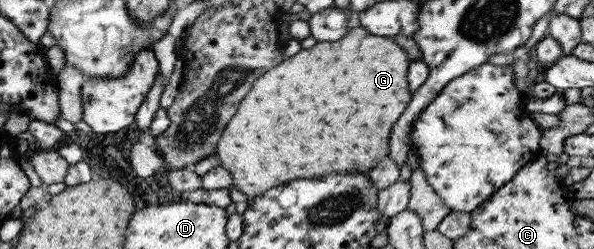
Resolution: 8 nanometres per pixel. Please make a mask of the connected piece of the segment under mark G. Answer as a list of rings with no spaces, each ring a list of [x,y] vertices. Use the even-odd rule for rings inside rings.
[[[354,25],[346,31],[346,35],[340,38],[338,42],[318,42],[316,46],[312,46],[310,50],[302,50],[298,52],[296,56],[280,62],[278,66],[274,66],[262,74],[252,90],[246,94],[246,98],[240,102],[240,108],[238,112],[234,114],[234,118],[228,122],[228,126],[224,128],[226,132],[221,135],[220,141],[217,145],[216,154],[220,157],[221,166],[230,172],[234,176],[236,182],[232,182],[232,187],[236,190],[240,190],[248,196],[251,200],[256,198],[267,190],[270,190],[272,186],[278,186],[278,184],[284,184],[292,178],[316,178],[316,176],[322,176],[322,174],[328,174],[328,172],[334,172],[334,174],[353,174],[359,172],[360,174],[369,173],[369,171],[378,164],[380,159],[386,157],[390,151],[390,138],[393,132],[396,120],[402,117],[402,114],[406,111],[410,100],[412,100],[413,92],[409,90],[409,82],[407,81],[407,72],[410,66],[410,59],[408,59],[408,53],[402,49],[396,41],[391,37],[379,37],[374,34],[370,34],[362,25]]]

